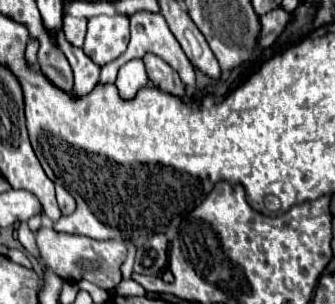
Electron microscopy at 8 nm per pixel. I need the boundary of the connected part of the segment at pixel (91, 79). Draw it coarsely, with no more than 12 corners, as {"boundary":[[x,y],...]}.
{"boundary":[[62,29],[54,43],[68,57],[78,97],[98,83],[100,67],[82,49],[68,43]]}

